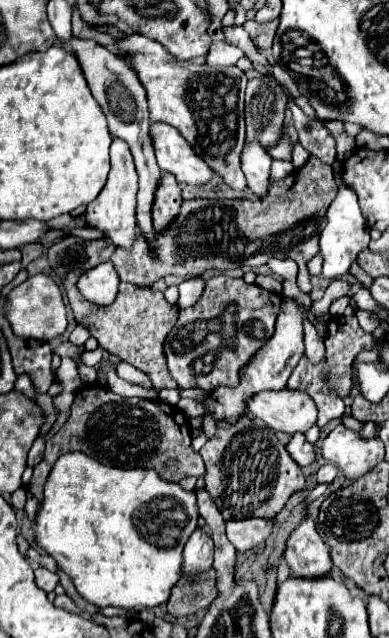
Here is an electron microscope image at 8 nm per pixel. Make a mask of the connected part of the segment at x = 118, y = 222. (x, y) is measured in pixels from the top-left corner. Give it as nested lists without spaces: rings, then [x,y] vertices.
[[[113,137],[111,143],[111,171],[105,187],[97,195],[95,201],[91,201],[85,209],[85,225],[89,229],[97,229],[103,233],[105,239],[109,239],[115,247],[131,249],[137,241],[137,171],[133,165],[133,157],[129,151],[129,145],[121,139]]]

